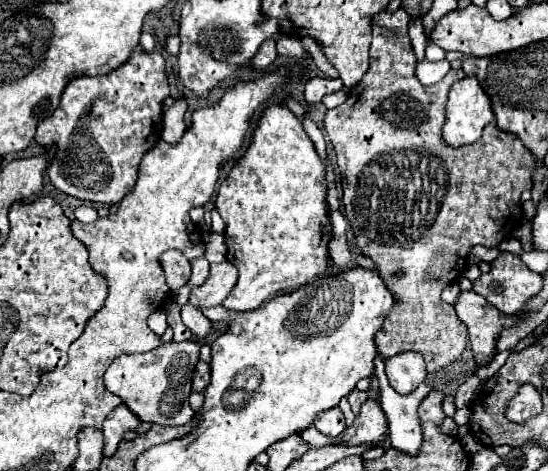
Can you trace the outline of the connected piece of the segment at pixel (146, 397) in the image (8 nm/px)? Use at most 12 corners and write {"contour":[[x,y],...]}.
{"contour":[[203,341],[119,355],[105,389],[139,421],[185,425]]}

